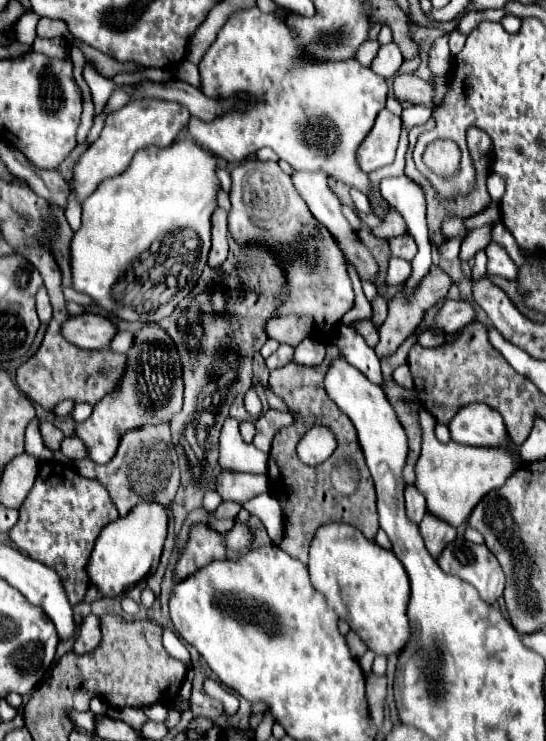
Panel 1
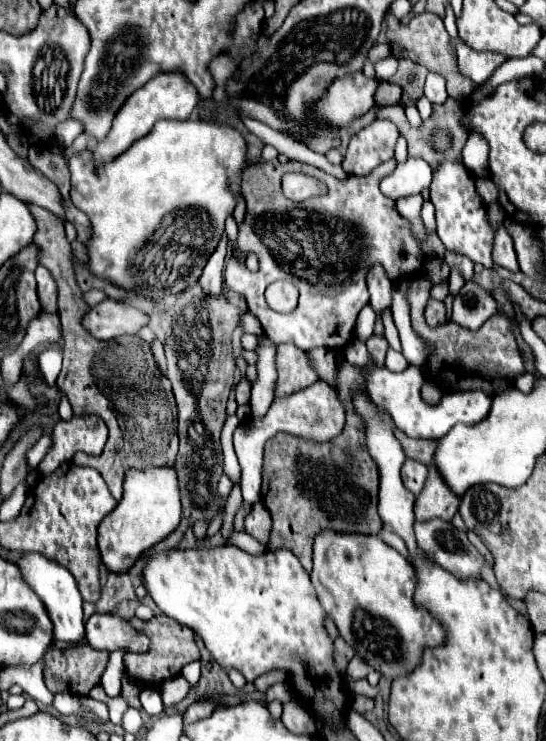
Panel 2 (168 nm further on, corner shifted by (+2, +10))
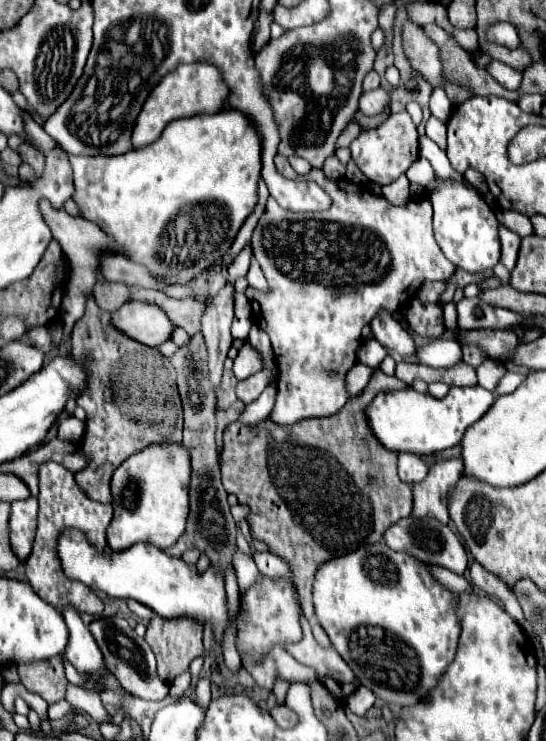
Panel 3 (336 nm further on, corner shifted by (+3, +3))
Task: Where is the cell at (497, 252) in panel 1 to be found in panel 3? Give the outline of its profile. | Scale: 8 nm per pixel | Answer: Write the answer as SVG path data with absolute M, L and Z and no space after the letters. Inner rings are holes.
M503 225L499 227L499 237L501 237L501 263L511 271L515 267L515 261L519 255L521 237L517 233L505 229Z

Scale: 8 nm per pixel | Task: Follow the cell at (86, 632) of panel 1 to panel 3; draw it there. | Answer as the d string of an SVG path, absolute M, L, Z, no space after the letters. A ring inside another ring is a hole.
M99 617L89 625L93 637L97 639L97 643L101 645L99 649L103 651L103 657L107 661L107 667L111 669L111 673L117 677L117 681L121 683L121 687L143 701L159 701L169 693L169 685L165 681L159 679L157 669L155 669L155 655L151 651L151 647L147 645L145 639L141 639L131 627L129 623L119 617Z

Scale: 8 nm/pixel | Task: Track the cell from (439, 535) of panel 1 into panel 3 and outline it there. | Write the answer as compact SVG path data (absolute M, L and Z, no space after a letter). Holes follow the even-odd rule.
M437 459L423 481L413 485L413 515L435 517L441 523L449 521L447 495L457 485L463 473L463 459Z

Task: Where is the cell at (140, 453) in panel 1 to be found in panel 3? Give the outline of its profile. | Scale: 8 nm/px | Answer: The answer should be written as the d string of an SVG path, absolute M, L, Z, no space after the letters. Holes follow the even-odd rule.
M89 297L85 315L75 323L73 327L73 357L81 359L81 355L87 355L87 367L89 367L89 385L85 393L77 399L77 405L87 411L87 423L85 423L85 435L81 441L81 449L85 457L89 457L89 463L75 473L77 485L83 489L83 493L99 503L111 503L111 475L113 471L137 449L143 445L149 445L151 441L181 441L183 431L183 409L181 399L177 393L177 373L167 357L163 357L157 349L151 349L131 337L127 337L123 331L119 331L111 323L111 313L99 309Z

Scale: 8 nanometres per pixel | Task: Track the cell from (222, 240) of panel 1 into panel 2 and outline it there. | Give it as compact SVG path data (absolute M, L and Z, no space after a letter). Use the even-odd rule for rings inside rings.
M224 234L214 254L208 258L208 264L204 266L204 274L200 278L200 284L208 294L218 294L222 290L222 282L224 282L222 272L224 272L226 254L228 254L228 238Z

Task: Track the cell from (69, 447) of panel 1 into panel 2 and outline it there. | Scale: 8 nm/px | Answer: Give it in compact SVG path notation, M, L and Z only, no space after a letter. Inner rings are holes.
M44 434L44 436L34 444L34 448L26 454L28 466L30 466L30 468L36 468L36 466L40 464L40 460L46 456L46 452L50 450L50 446L52 446L52 434Z

